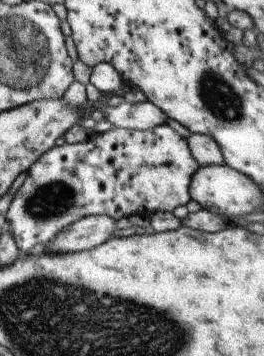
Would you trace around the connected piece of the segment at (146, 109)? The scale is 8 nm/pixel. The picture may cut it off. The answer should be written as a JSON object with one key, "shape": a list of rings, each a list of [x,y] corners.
{"shape":[[[148,101],[138,103],[119,103],[115,107],[102,106],[99,111],[106,115],[106,120],[114,128],[127,130],[149,130],[156,126],[166,125],[168,116]]]}

